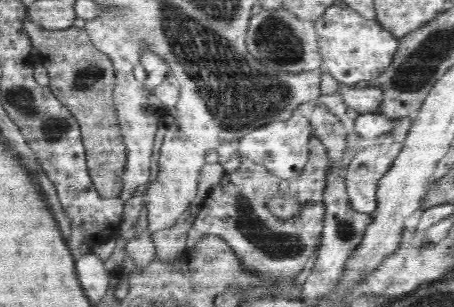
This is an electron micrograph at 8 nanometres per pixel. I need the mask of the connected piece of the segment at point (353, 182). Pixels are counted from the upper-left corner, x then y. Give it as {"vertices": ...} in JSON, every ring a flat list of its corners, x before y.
{"vertices":[[384,140,380,145,362,149,347,167,346,194,351,208,361,213,375,212,376,187,398,156,403,143]]}

